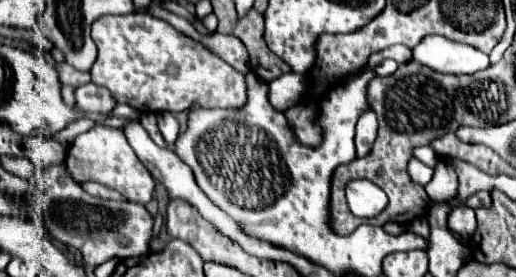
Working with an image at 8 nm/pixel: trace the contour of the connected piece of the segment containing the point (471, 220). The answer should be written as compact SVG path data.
M455 207L455 211L451 213L451 219L449 219L449 227L461 235L463 239L471 239L471 235L475 233L475 213L473 209L461 209L461 207Z

